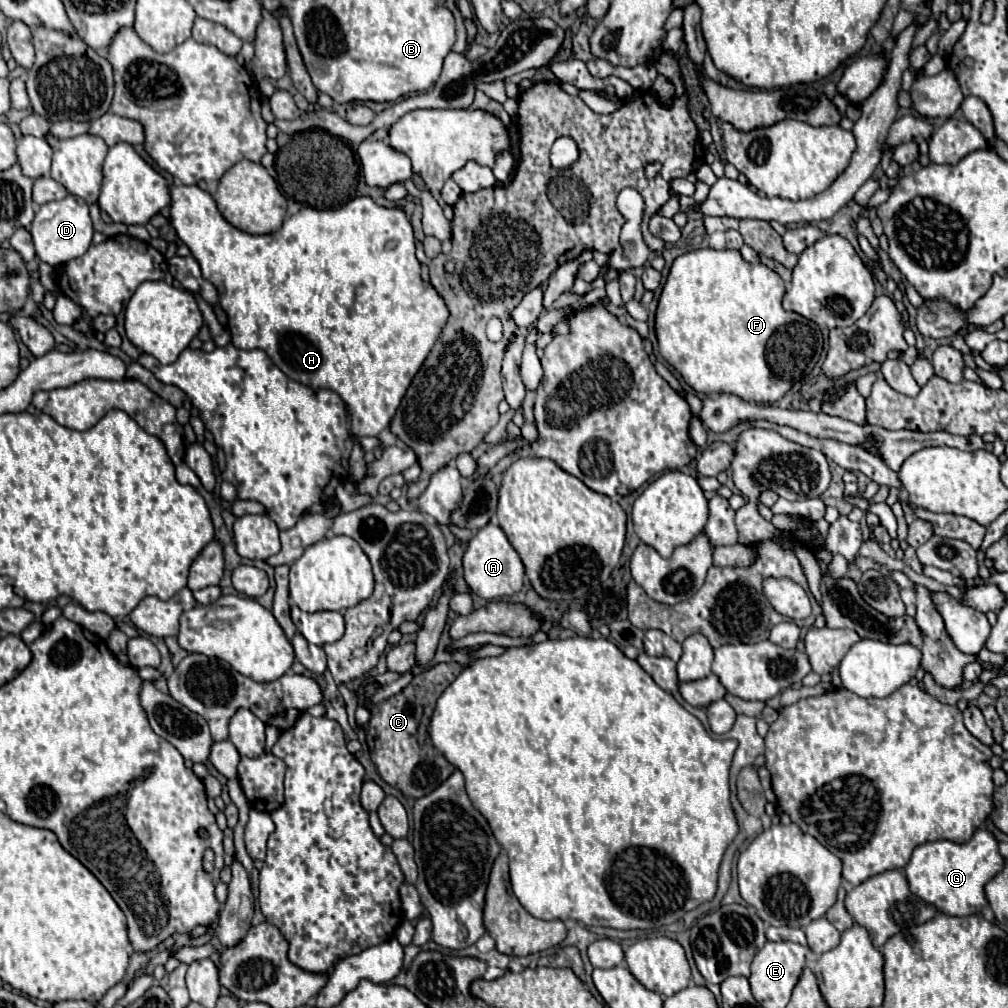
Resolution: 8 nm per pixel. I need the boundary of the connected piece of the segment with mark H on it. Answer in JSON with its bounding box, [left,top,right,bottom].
[170,184,448,438]

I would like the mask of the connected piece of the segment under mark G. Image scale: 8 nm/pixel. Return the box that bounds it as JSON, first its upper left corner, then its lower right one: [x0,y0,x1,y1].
[906,828,1004,916]

